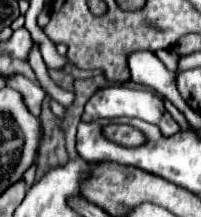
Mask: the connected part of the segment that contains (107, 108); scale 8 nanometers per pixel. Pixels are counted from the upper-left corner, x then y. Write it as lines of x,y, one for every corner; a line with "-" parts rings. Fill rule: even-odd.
104,87
98,89
86,103
84,121
112,119
112,117
138,117
154,123
162,129
162,135
170,137
180,131
179,125
162,105
162,97
146,89
130,87

